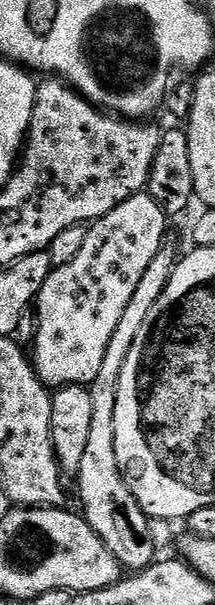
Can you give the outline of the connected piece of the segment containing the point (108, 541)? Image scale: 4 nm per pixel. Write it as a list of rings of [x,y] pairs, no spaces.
[[[164,242],[157,250],[157,258],[149,262],[149,270],[145,270],[141,282],[137,285],[129,307],[117,326],[113,339],[109,342],[109,350],[105,350],[105,358],[101,358],[101,370],[97,378],[89,385],[93,398],[93,419],[89,429],[87,448],[81,461],[81,470],[77,477],[79,496],[83,499],[81,515],[94,532],[105,542],[109,554],[117,558],[117,562],[132,573],[141,572],[150,564],[156,563],[155,536],[151,533],[152,521],[143,513],[143,508],[133,498],[133,490],[125,482],[123,472],[117,462],[115,449],[115,411],[117,410],[117,386],[121,382],[121,370],[125,366],[125,358],[129,358],[129,350],[133,350],[133,342],[140,332],[145,318],[149,318],[149,310],[157,306],[157,298],[169,286],[169,278],[177,263],[175,248],[171,242]]]

